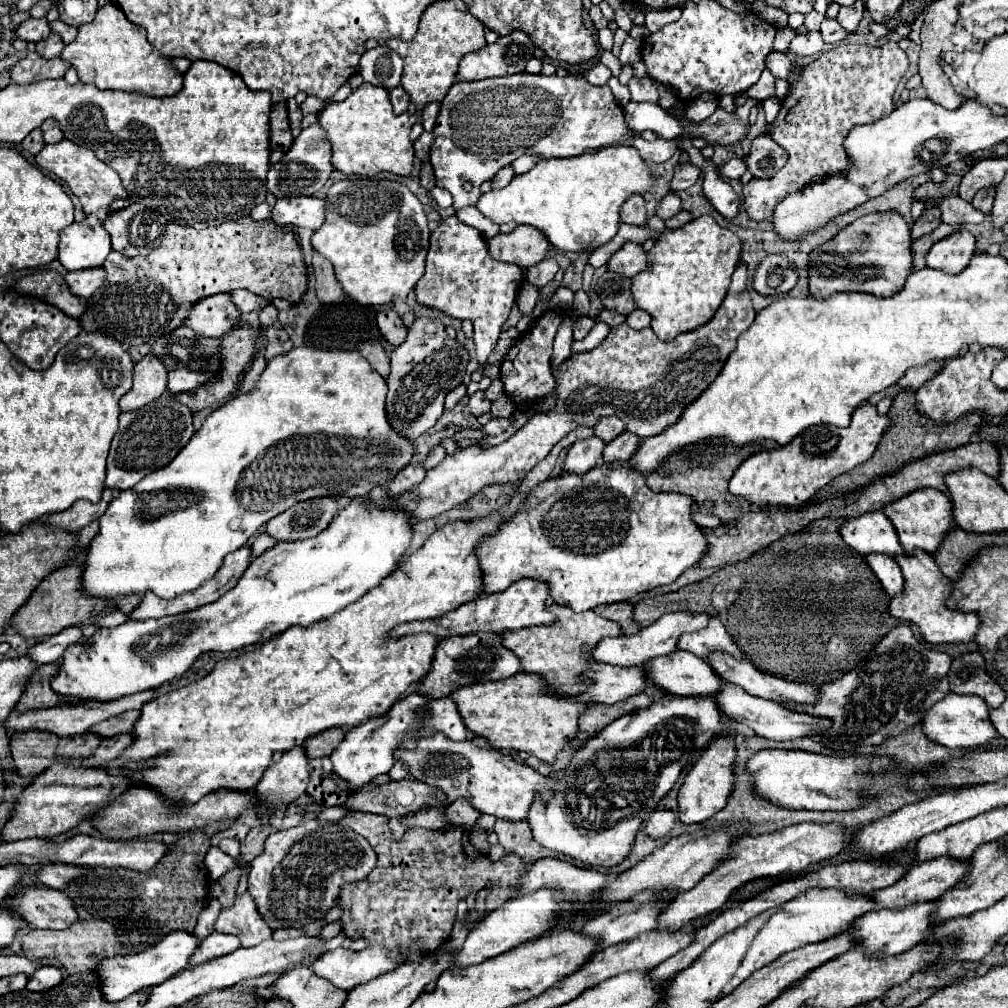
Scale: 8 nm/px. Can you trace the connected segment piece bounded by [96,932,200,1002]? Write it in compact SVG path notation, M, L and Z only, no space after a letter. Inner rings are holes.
M172 932L170 936L166 936L164 940L160 940L158 944L150 946L146 952L140 954L130 954L130 956L118 956L118 958L110 958L104 960L96 966L96 972L100 976L100 988L106 1000L110 1002L118 1002L146 986L156 986L162 984L164 980L180 974L182 970L188 968L190 956L196 952L196 948L200 946L200 940L190 934L190 932Z

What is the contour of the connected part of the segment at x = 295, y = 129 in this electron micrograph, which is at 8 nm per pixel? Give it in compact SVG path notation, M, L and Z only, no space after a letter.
M290 98L288 102L286 102L286 106L288 106L288 116L290 116L290 128L292 128L292 134L294 136L298 136L300 134L300 122L302 122L302 112L300 112L300 106L296 104L296 100L294 98Z

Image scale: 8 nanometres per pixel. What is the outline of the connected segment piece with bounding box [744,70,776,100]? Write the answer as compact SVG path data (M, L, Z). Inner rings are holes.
M764 70L762 76L760 76L760 80L756 84L752 84L744 94L748 98L756 98L756 100L764 100L768 96L774 96L774 80L776 78L772 76L772 72Z

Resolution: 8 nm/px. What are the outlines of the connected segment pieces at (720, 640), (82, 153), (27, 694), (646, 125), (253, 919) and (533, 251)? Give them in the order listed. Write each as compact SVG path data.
M712 618L712 624L708 624L708 628L704 628L704 632L680 636L678 648L696 654L702 660L708 660L708 656L716 650L728 652L732 658L742 660L742 652L736 648L736 644L732 642L732 638L728 636L726 628L720 624L718 618Z
M60 140L58 144L52 144L52 146L44 146L40 154L36 154L36 164L54 174L58 180L62 180L70 190L72 194L76 194L82 202L82 208L84 208L84 214L90 216L98 216L98 220L102 222L110 212L116 212L116 210L122 210L130 204L128 200L128 194L124 192L124 186L120 184L120 178L116 176L116 172L112 172L112 168L108 168L102 160L96 158L96 154L92 154L88 148L82 148L70 140Z
M40 664L28 684L28 688L24 690L24 698L18 700L16 710L26 712L26 710L38 710L38 708L52 708L52 706L62 706L62 704L70 704L62 694L54 692L50 682L52 676L56 676L60 666L58 664Z
M628 102L624 106L624 120L626 126L636 134L644 130L654 130L660 138L672 138L680 134L680 124L676 124L676 120L672 120L672 116L668 116L668 112L658 104Z
M248 892L238 896L232 908L220 912L220 916L214 924L214 930L222 932L222 934L238 936L242 946L256 946L262 940L270 940L274 934L274 930L268 926L268 922L260 916L260 912Z
M518 226L510 234L496 234L488 240L488 252L498 262L510 262L528 268L546 258L550 244L540 230Z

